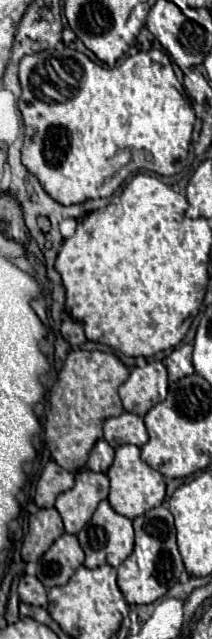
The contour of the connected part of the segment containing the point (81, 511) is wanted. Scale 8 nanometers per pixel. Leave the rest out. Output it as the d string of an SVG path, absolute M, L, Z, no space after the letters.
M80 470L72 490L56 498L56 510L62 516L68 534L78 534L80 528L92 518L96 506L108 498L108 476L102 472Z

